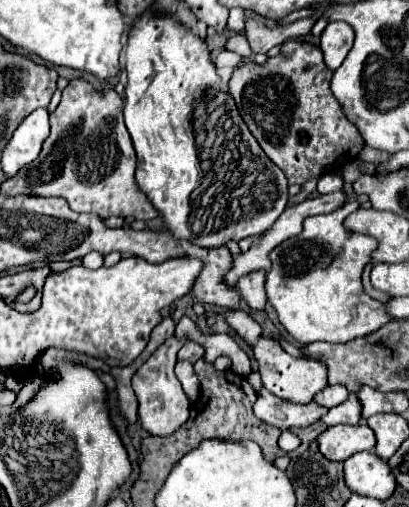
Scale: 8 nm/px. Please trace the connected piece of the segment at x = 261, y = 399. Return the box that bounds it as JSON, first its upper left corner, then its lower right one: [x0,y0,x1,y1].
[254,388,328,430]

